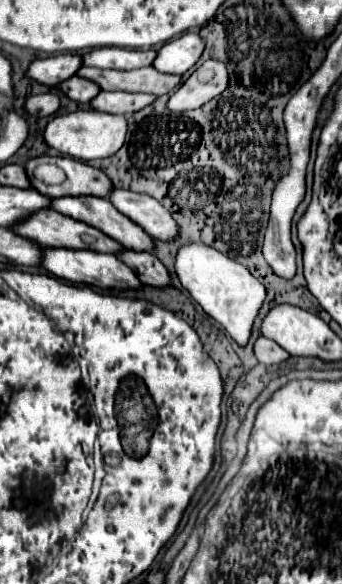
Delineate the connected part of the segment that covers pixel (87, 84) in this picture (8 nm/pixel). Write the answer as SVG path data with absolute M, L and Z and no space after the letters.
M77 75L69 77L69 81L61 81L59 85L55 85L65 97L73 99L73 101L79 101L79 103L89 103L101 89L93 83L93 81L87 81L87 79L81 79Z

